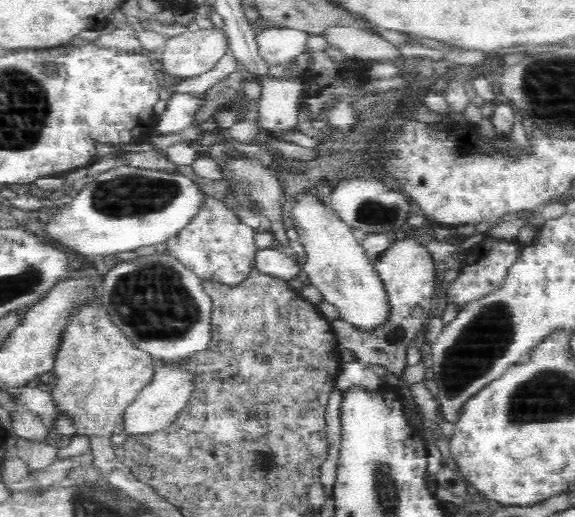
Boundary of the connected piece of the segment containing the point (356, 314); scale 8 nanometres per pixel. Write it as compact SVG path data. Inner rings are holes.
M314 191L296 198L290 214L295 221L297 240L305 248L305 257L301 260L308 284L318 289L326 303L336 307L339 318L356 331L372 334L383 329L392 314L390 295L374 263L352 235L351 227L333 213L326 201L316 198Z

